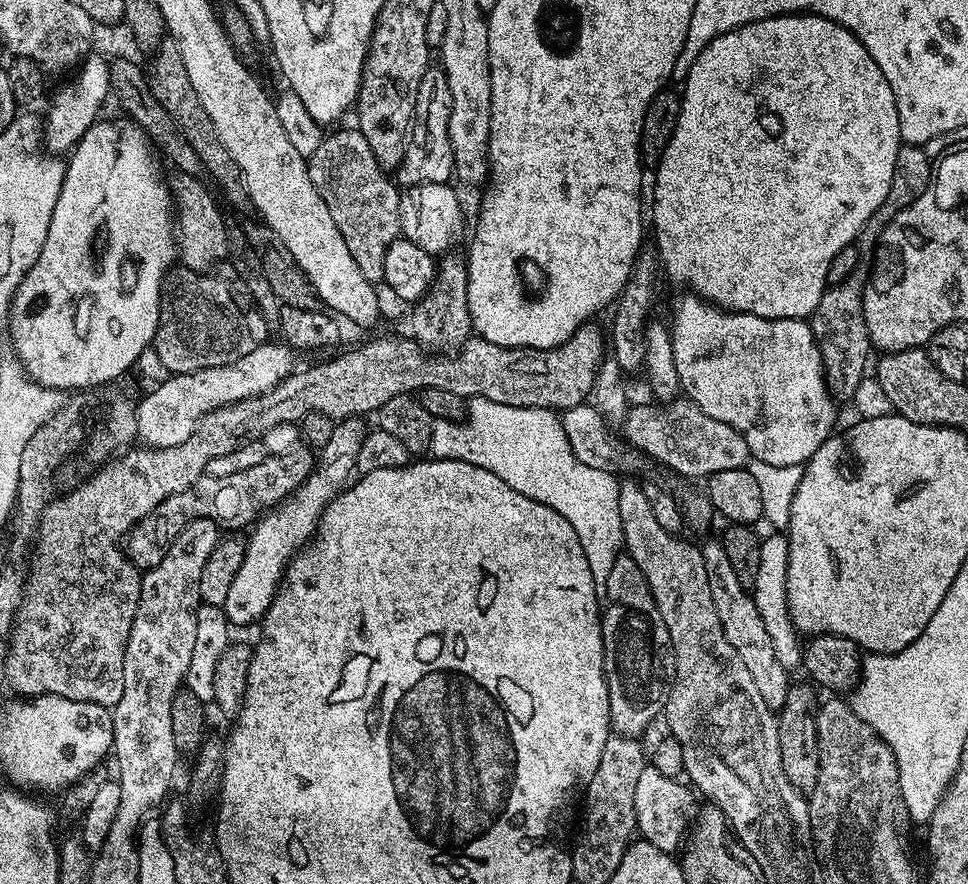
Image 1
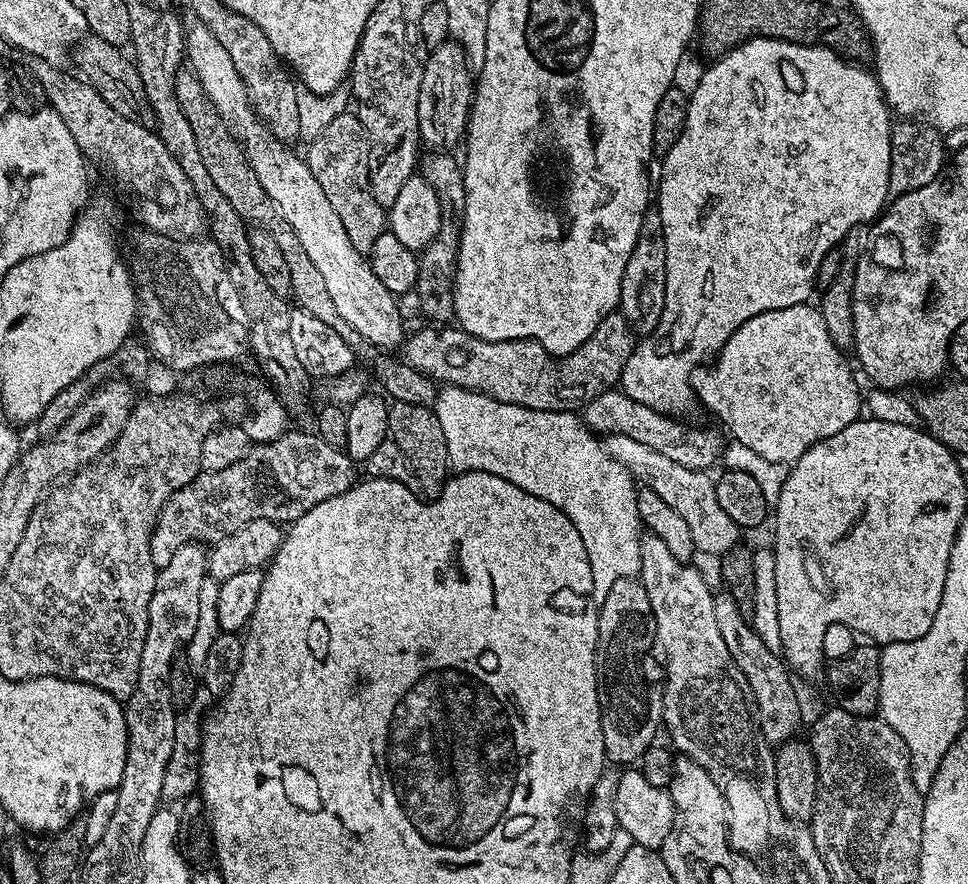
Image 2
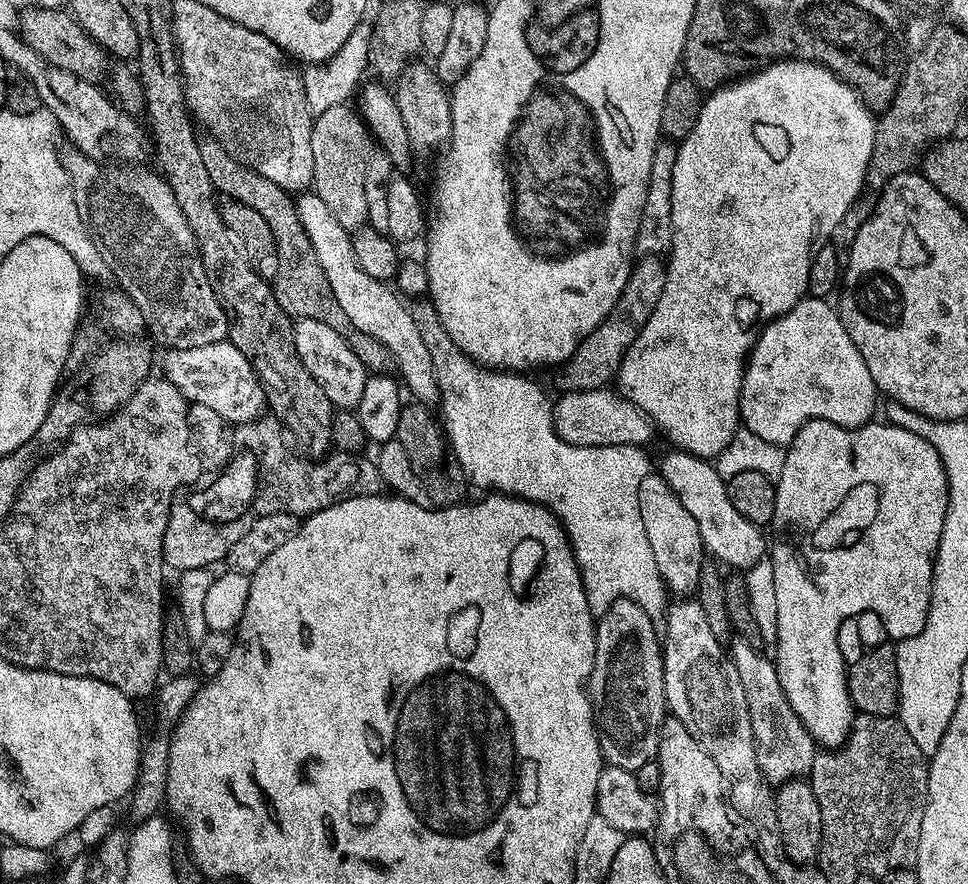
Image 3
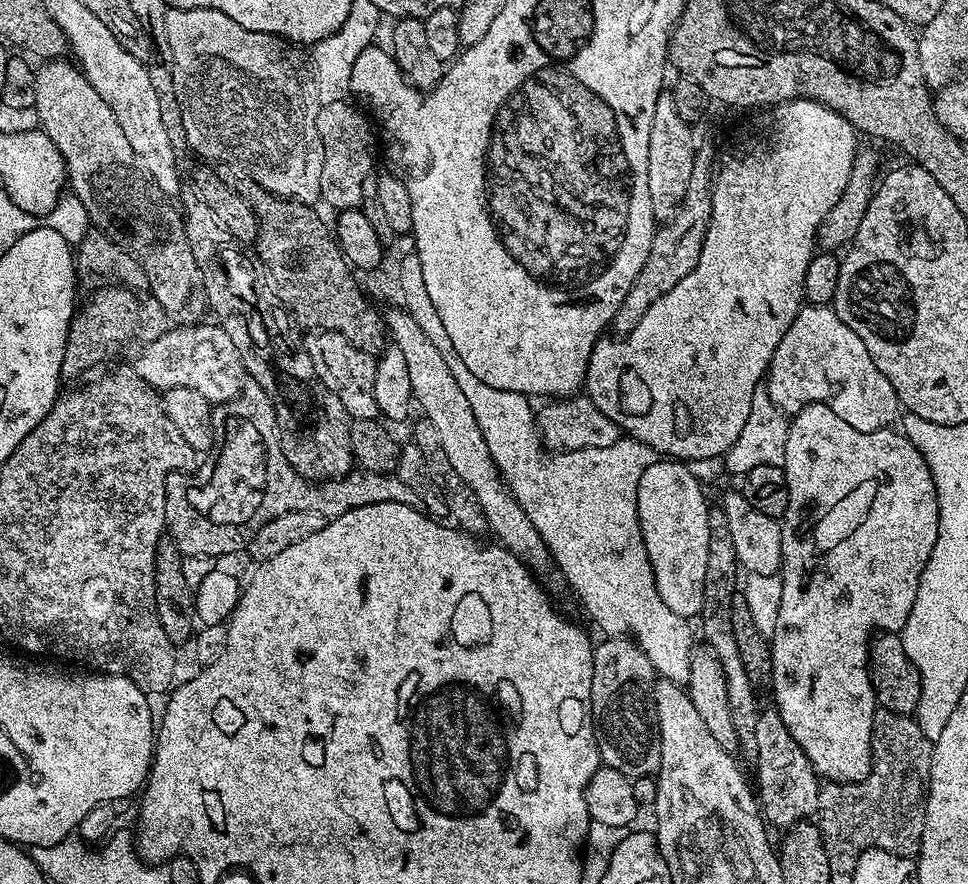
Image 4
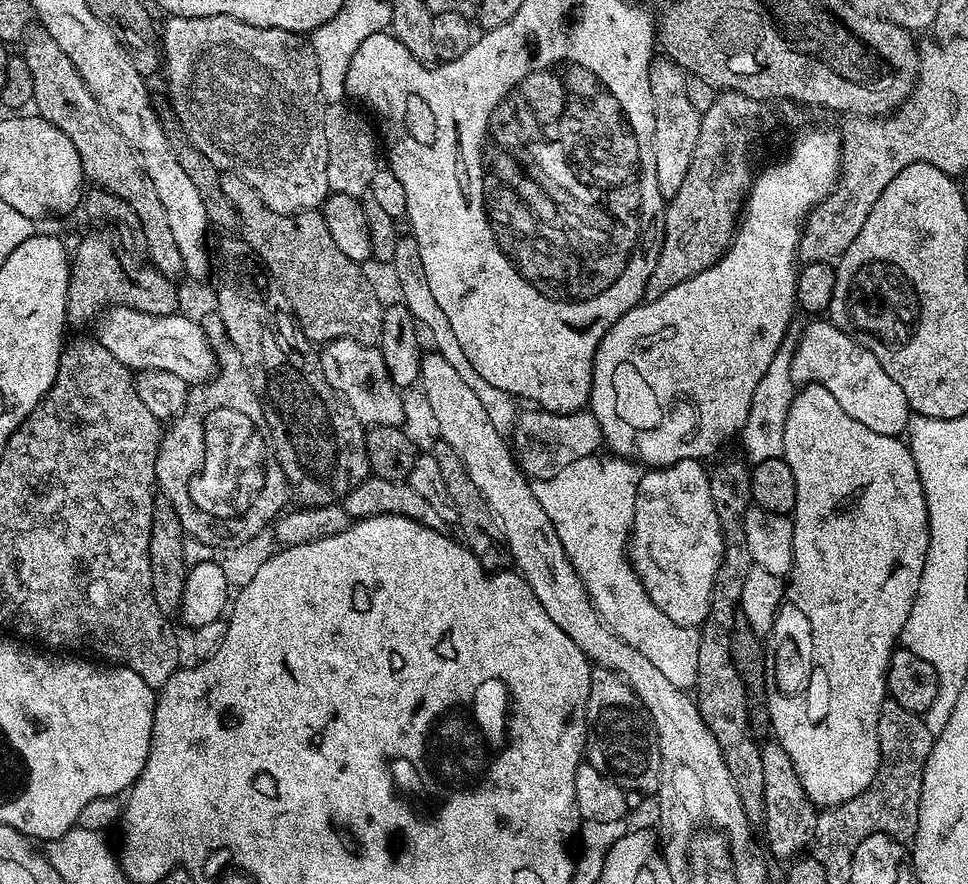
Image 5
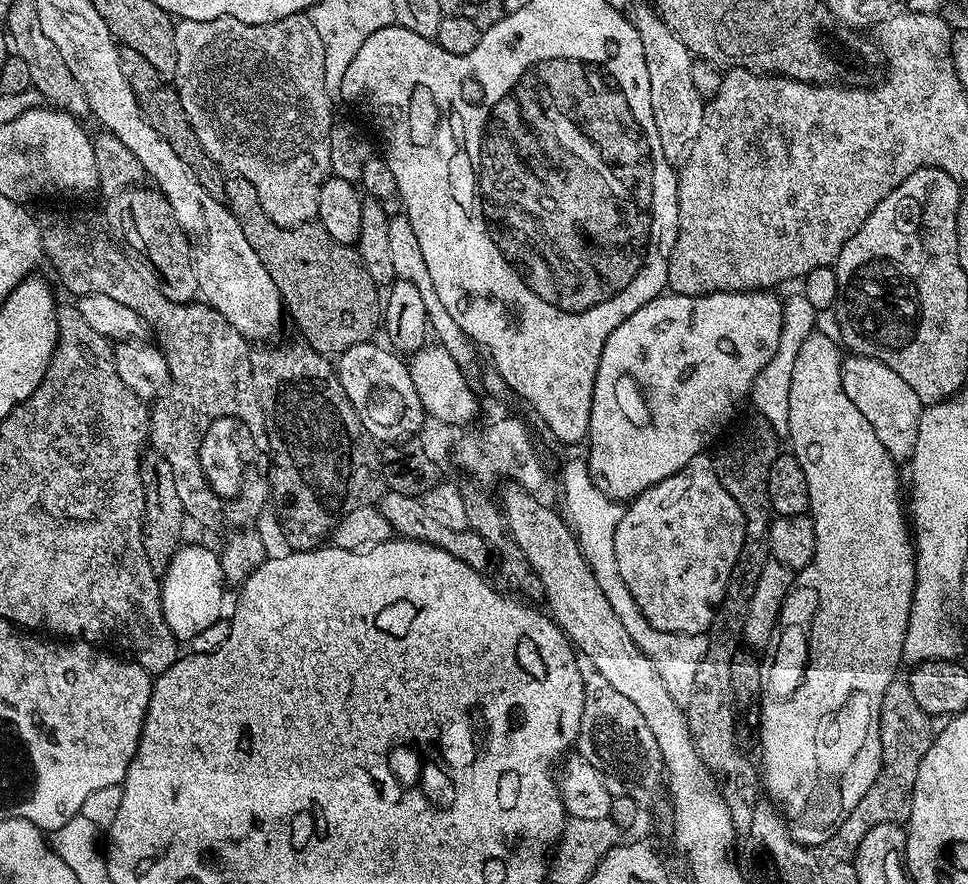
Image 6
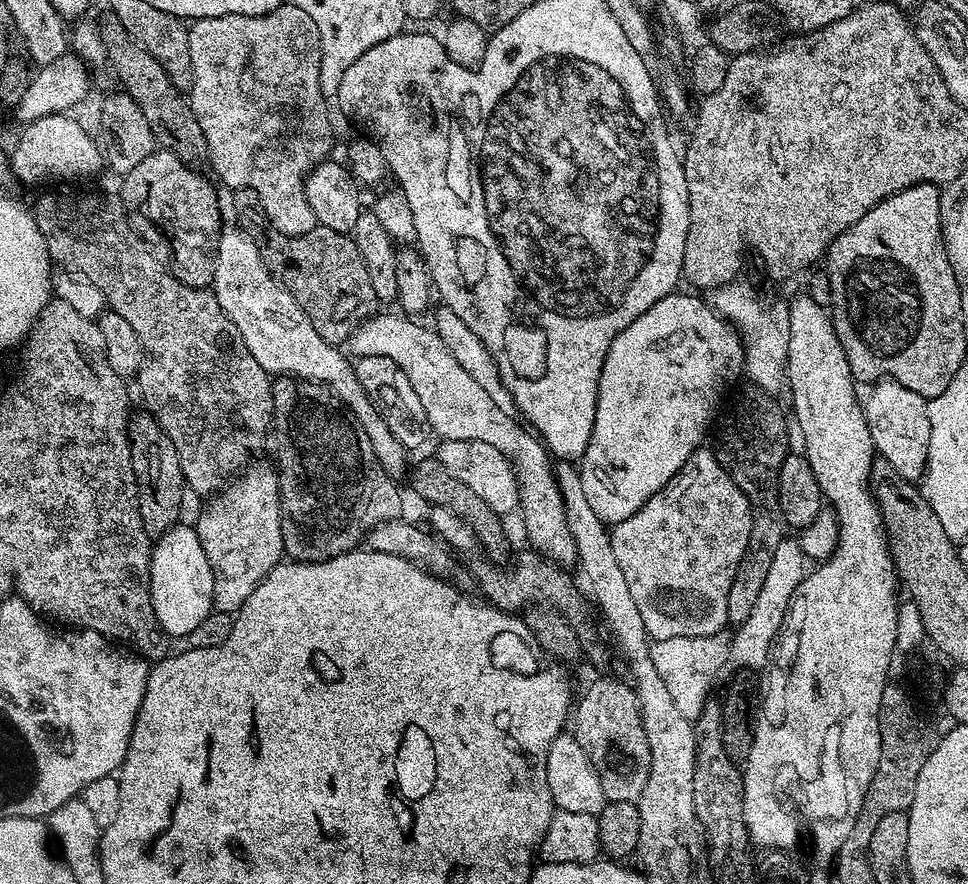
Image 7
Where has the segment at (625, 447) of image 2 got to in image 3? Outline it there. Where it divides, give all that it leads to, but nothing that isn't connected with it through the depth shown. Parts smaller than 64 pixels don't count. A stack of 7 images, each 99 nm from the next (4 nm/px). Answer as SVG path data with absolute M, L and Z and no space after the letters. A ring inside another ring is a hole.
M672 450L669 456L664 456L658 460L658 474L674 490L676 497L690 510L690 516L694 522L698 522L698 530L702 534L702 542L709 553L712 552L724 564L729 564L732 570L747 570L757 564L758 561L765 559L766 556L766 536L762 533L761 525L750 522L734 510L734 502L730 502L728 485L718 473L716 473L715 463L709 462L703 456L692 456L688 452Z

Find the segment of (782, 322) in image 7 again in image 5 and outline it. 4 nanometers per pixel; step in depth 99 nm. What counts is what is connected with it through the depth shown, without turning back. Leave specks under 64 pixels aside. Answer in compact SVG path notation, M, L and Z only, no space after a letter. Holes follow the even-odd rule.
M795 335L785 336L780 344L780 352L770 362L770 370L762 374L762 382L758 382L758 390L754 390L754 398L750 402L750 414L742 429L744 436L744 452L752 462L781 458L784 454L784 431L786 430L786 414L792 405L792 397L796 395L797 385L792 383L792 356L796 352Z

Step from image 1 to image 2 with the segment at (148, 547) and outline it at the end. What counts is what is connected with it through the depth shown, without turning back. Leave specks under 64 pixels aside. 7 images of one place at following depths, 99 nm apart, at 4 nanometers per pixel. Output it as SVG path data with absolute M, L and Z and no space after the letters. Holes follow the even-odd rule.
M289 430L276 440L256 444L248 451L246 458L234 462L234 466L226 470L201 471L164 503L164 510L157 518L150 538L150 558L154 558L157 569L162 569L183 544L221 540L223 536L228 536L235 528L242 527L254 518L266 518L277 522L291 522L302 518L302 514L306 514L306 510L314 510L318 502L326 502L326 498L334 498L338 494L347 492L357 483L356 468L357 465L344 448L330 446L330 442L326 442L312 430L309 432Z

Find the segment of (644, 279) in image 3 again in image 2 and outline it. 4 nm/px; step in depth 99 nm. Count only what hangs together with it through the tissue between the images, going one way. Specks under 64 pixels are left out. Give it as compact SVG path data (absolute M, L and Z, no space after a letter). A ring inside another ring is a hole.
M619 311L602 318L594 334L578 350L565 356L550 355L537 340L490 342L470 335L459 326L444 327L448 326L424 328L403 341L403 355L411 368L437 382L457 384L472 392L485 392L507 404L543 412L576 412L598 394L615 389L638 343L628 320Z

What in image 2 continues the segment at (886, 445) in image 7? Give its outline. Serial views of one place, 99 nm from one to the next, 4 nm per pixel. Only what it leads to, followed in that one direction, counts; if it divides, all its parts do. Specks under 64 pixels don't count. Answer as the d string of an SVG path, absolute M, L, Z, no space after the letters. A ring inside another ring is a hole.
M815 303L786 306L778 310L770 310L766 314L758 314L754 318L742 322L742 326L738 326L738 330L734 330L734 334L721 346L720 351L715 353L716 365L713 368L701 366L692 371L692 391L696 393L699 403L705 404L732 431L730 434L732 440L742 442L744 446L750 446L750 450L754 450L754 454L759 454L770 462L791 466L796 463L798 458L802 458L802 454L806 454L806 450L810 450L810 446L814 446L819 440L825 440L838 434L838 430L846 430L846 426L861 419L862 388L860 392L860 384L856 381L856 376L852 373L852 368L844 356L847 355L836 345L834 338L830 338L826 318L822 318L819 307Z

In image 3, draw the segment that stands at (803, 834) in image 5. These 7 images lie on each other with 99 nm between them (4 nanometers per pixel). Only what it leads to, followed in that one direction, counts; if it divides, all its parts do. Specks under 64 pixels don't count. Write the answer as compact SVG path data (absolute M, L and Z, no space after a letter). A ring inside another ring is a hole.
M734 640L731 641L732 648L730 644L730 655L738 670L742 690L746 690L750 726L754 730L754 750L760 772L763 773L765 781L772 786L807 777L812 771L818 745L798 718L798 714L794 712L794 706L790 706L790 698L786 698L786 690L782 690L782 682L778 680L778 670L773 657L763 656L751 640Z

